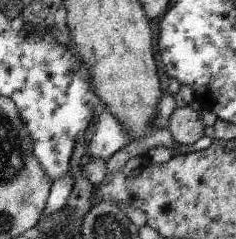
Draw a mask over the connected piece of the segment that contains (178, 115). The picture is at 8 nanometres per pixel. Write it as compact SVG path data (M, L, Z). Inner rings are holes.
M178 106L168 119L168 128L178 144L192 145L204 137L200 110L193 106Z

